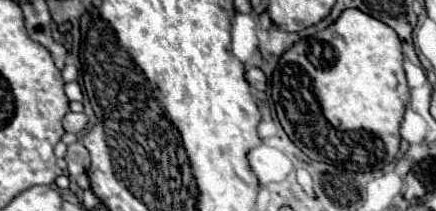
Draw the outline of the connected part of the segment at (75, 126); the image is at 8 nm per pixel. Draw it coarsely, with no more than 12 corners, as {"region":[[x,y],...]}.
{"region":[[68,113],[64,129],[80,133],[88,123],[86,113]]}

